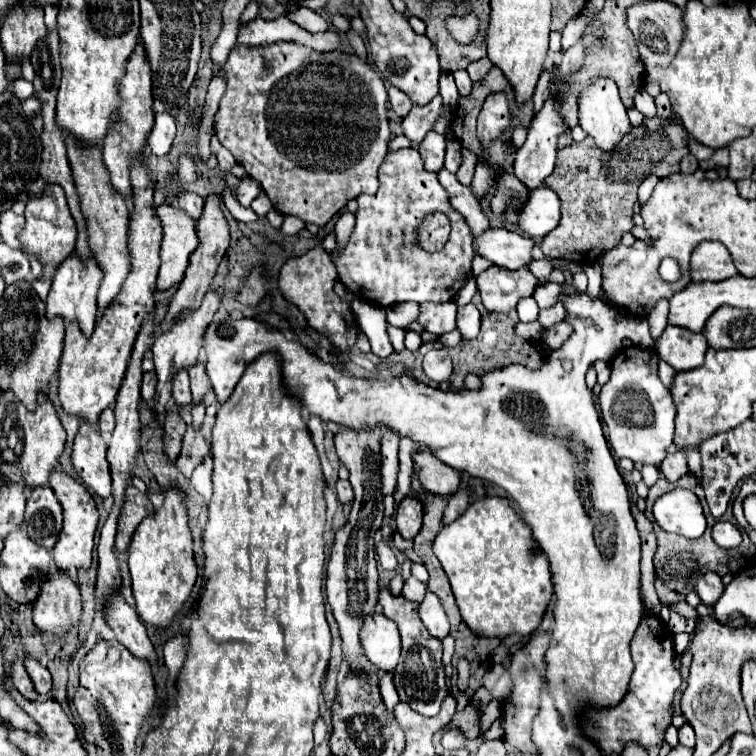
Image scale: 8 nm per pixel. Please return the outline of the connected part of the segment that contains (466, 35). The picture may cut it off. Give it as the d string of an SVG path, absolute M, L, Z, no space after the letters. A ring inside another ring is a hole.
M474 12L454 14L446 18L446 30L458 44L470 44L480 30L480 22Z

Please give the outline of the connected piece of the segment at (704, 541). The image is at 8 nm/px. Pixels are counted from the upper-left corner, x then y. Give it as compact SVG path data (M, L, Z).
M660 476L660 480L650 488L650 494L648 494L648 498L646 498L645 515L651 520L654 532L656 532L657 548L656 556L654 556L654 568L656 568L656 574L662 578L662 582L664 582L670 590L680 592L680 594L688 594L688 592L694 590L694 580L698 580L698 576L702 576L702 574L708 572L708 570L712 570L712 572L724 576L724 574L736 574L736 572L740 572L742 568L746 568L746 566L752 562L754 546L752 546L752 542L750 542L750 538L745 530L741 531L743 538L742 543L740 546L736 546L736 548L724 550L724 548L720 548L720 546L714 544L714 540L708 536L710 530L712 530L712 526L714 526L714 518L712 518L710 514L706 514L707 502L705 500L704 490L700 484L696 486L694 492L700 500L705 517L708 518L706 534L700 536L698 540L686 540L686 538L682 538L682 536L662 532L662 528L658 528L658 525L653 522L652 519L653 504L658 498L660 498L660 496L664 496L668 490L674 490L676 486L684 486L684 480L682 480L680 484L670 484L670 482L662 480L662 476Z

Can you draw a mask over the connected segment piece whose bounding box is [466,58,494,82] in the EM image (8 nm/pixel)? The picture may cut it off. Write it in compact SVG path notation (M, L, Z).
M482 58L482 60L474 62L474 64L470 64L470 66L466 68L466 72L468 72L468 76L470 76L472 82L478 82L478 80L482 80L482 78L488 74L488 70L490 70L492 66L494 66L494 64L492 64L488 58Z

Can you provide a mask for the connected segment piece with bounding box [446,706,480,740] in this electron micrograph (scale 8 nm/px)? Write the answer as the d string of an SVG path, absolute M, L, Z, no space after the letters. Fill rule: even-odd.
M466 706L466 710L456 712L446 730L460 730L470 740L478 738L478 734L480 734L480 728L478 728L478 710L474 710L472 706Z

